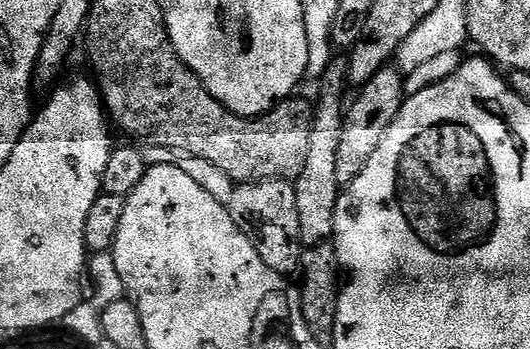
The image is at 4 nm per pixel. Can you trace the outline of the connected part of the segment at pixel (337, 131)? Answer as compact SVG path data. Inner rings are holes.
M345 53L334 54L323 70L317 83L319 101L315 103L312 116L308 160L305 161L305 169L294 182L301 237L304 246L309 249L325 239L330 240L335 233L336 207L341 194L341 184L337 177L337 152L344 133L345 89L349 87L350 71L351 58Z

